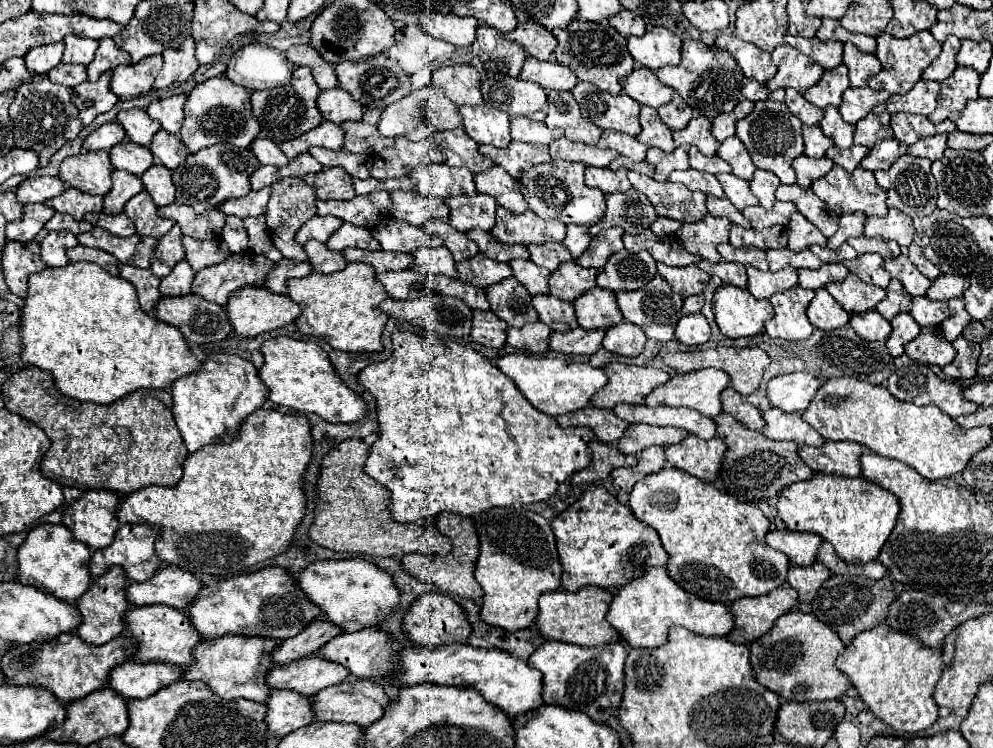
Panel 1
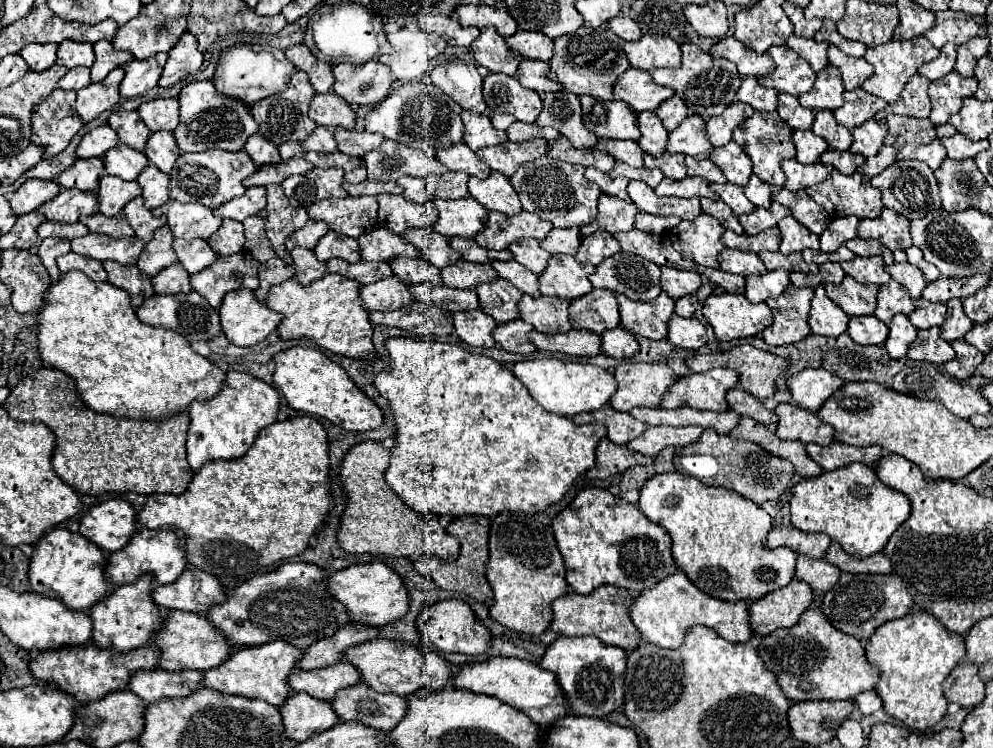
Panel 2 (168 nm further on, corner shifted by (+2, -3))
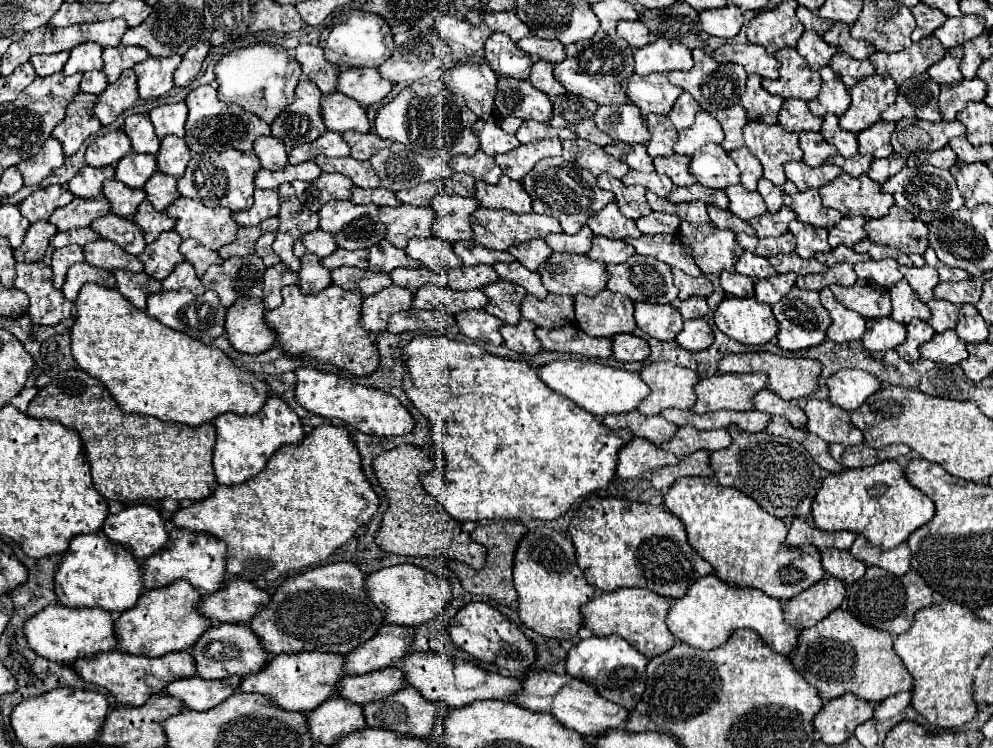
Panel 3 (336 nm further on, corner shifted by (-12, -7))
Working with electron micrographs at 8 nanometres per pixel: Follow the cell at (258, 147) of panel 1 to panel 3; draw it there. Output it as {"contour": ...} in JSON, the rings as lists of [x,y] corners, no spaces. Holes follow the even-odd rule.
{"contour":[[[258,137],[254,141],[254,153],[264,169],[282,169],[288,163],[284,143],[276,137]]]}

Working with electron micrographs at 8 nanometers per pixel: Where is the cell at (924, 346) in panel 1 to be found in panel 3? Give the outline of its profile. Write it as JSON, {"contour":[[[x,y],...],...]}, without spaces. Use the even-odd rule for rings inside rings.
{"contour":[[[952,329],[944,331],[944,333],[936,333],[928,343],[924,343],[920,347],[920,355],[924,359],[936,361],[936,363],[948,363],[948,365],[968,359],[966,343],[960,341]]]}

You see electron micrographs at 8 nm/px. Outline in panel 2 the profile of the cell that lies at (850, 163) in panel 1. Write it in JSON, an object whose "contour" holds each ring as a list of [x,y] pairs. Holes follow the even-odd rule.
{"contour":[[[826,151],[826,153],[822,153],[820,161],[836,167],[844,175],[852,175],[866,159],[862,159],[862,155],[854,155],[850,151]]]}

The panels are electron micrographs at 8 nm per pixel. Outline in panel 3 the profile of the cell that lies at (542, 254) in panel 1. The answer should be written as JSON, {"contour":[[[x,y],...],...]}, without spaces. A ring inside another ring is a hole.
{"contour":[[[530,239],[528,243],[518,243],[508,251],[516,257],[516,261],[520,261],[530,271],[536,271],[538,265],[544,263],[544,259],[548,259],[548,255],[552,253],[544,239]]]}

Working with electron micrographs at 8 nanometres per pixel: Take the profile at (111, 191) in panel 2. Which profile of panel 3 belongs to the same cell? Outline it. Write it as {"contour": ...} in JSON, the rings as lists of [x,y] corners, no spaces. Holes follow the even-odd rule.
{"contour":[[[116,179],[104,183],[102,195],[108,199],[112,213],[122,219],[132,219],[138,205],[146,199],[146,193],[142,189],[130,189]]]}

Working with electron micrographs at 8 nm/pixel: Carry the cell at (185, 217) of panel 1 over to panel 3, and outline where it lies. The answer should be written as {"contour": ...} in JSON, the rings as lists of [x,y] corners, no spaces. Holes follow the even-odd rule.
{"contour":[[[178,197],[166,213],[176,219],[174,231],[182,235],[182,239],[198,239],[212,251],[232,243],[238,231],[232,211],[226,207],[206,207],[198,199]]]}

